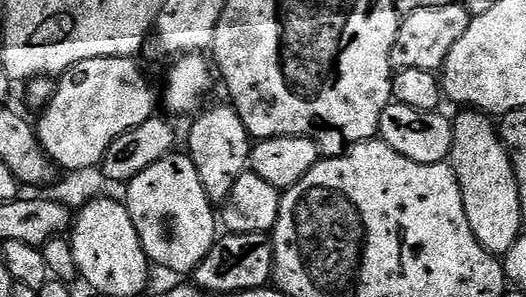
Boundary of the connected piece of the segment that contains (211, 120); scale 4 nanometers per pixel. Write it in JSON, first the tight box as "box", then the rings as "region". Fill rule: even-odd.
{"box":[187,104,253,203],"region":[[[231,104],[216,105],[213,109],[205,108],[195,118],[192,130],[188,133],[187,156],[191,157],[198,171],[198,179],[202,179],[202,187],[209,201],[222,203],[230,195],[234,183],[238,183],[238,175],[249,168],[252,156],[253,138],[248,136],[242,119]]]}

